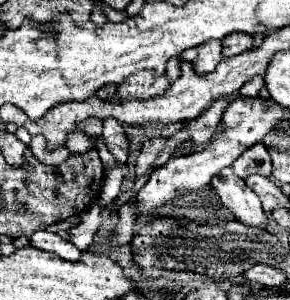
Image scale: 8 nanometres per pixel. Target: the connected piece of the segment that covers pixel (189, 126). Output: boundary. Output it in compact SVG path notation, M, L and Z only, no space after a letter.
M226 98L216 100L202 116L184 124L184 128L190 132L194 144L206 144L214 138L214 134L218 130L218 124L220 124L220 118L222 118L222 112L226 110L226 106L228 106Z

